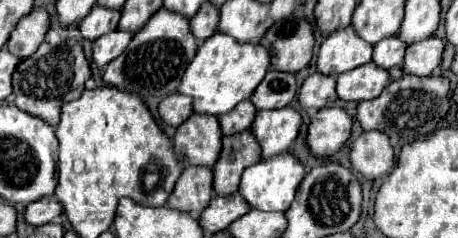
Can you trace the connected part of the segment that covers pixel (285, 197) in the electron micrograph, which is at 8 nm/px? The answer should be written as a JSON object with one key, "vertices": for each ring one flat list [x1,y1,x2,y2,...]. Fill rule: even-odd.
{"vertices":[[282,152,278,156,272,156,268,160,260,160,258,164,248,166,242,174,238,192,240,196,244,196,250,208,264,210,264,212,284,212,294,200,296,188,302,182,302,178,304,178,304,166,290,152]]}

